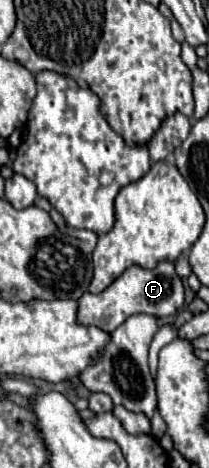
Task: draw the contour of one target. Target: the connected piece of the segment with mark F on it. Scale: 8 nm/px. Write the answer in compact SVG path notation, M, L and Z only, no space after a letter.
M159 261L155 269L143 269L139 265L133 265L123 271L103 293L85 293L79 299L79 311L77 321L81 325L95 325L107 333L113 333L119 325L127 321L127 317L137 313L149 313L157 317L175 315L177 309L183 305L183 283L181 277L175 273L173 261Z

